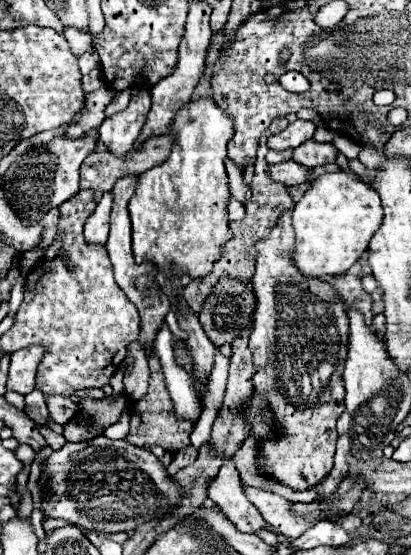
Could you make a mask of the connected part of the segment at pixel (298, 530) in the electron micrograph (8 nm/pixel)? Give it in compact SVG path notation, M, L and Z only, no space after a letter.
M245 487L245 493L249 497L249 501L259 509L259 513L263 515L263 519L273 525L275 529L279 529L281 535L295 539L299 537L305 529L309 529L315 521L305 521L301 517L295 517L291 513L291 501L275 495L275 493L267 493L255 487Z

